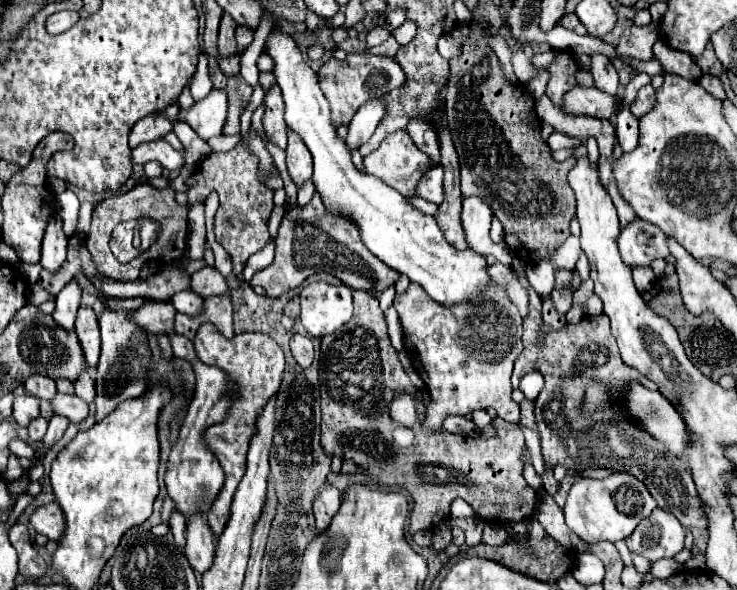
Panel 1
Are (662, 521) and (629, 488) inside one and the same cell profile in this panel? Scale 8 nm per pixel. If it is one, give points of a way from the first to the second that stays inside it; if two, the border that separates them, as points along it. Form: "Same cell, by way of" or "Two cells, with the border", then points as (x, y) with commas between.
Two cells, with the border (625, 540), (630, 537), (630, 534), (634, 532), (638, 524), (641, 524), (645, 517), (650, 516), (657, 507)

